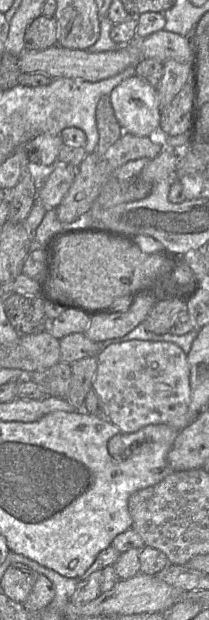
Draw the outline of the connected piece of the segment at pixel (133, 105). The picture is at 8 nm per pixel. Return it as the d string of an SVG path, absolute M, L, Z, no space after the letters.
M134 75L123 80L111 91L110 101L124 132L158 137L160 102L156 88Z

